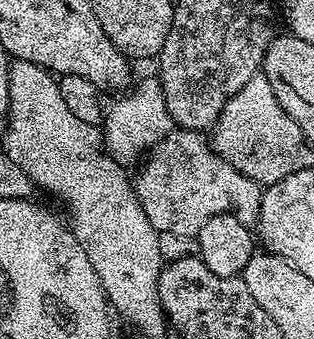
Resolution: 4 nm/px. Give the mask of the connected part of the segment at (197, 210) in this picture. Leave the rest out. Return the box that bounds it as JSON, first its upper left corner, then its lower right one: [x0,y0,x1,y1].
[134,128,263,238]

